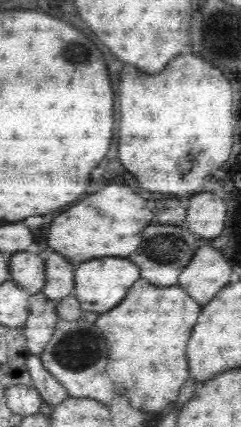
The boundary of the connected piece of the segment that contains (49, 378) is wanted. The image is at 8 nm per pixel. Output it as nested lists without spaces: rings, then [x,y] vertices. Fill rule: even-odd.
[[[30,354],[26,359],[26,366],[31,374],[34,387],[47,404],[54,407],[70,396],[65,386],[45,369],[40,356]]]

